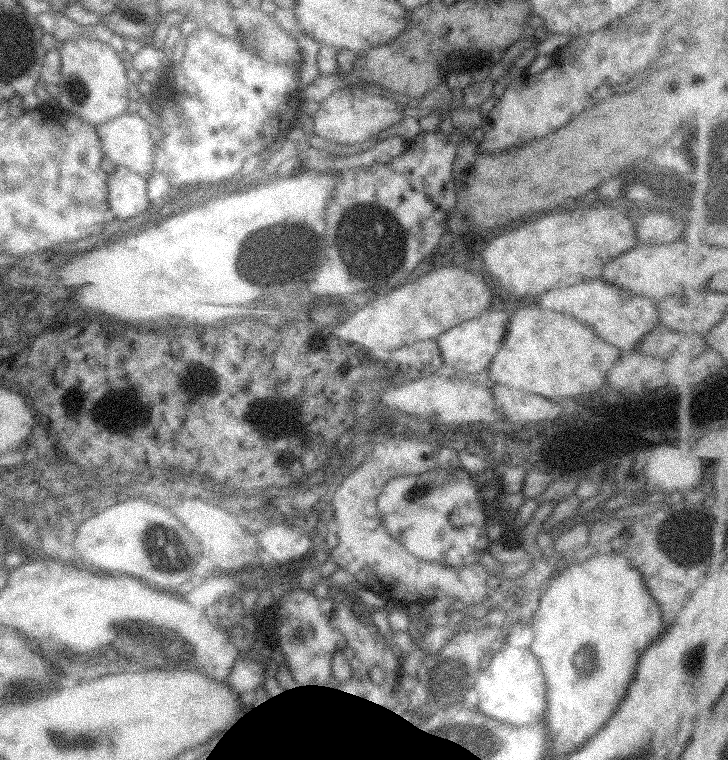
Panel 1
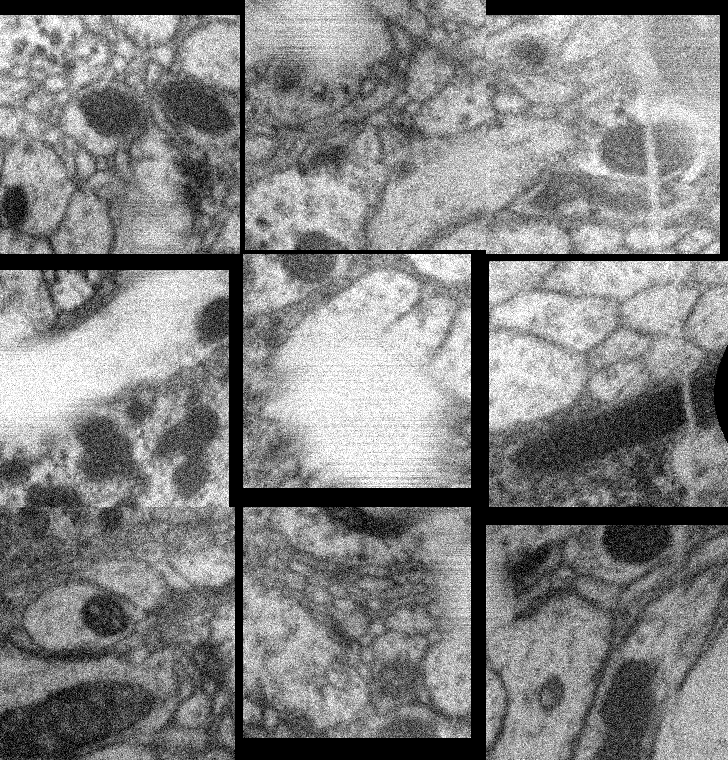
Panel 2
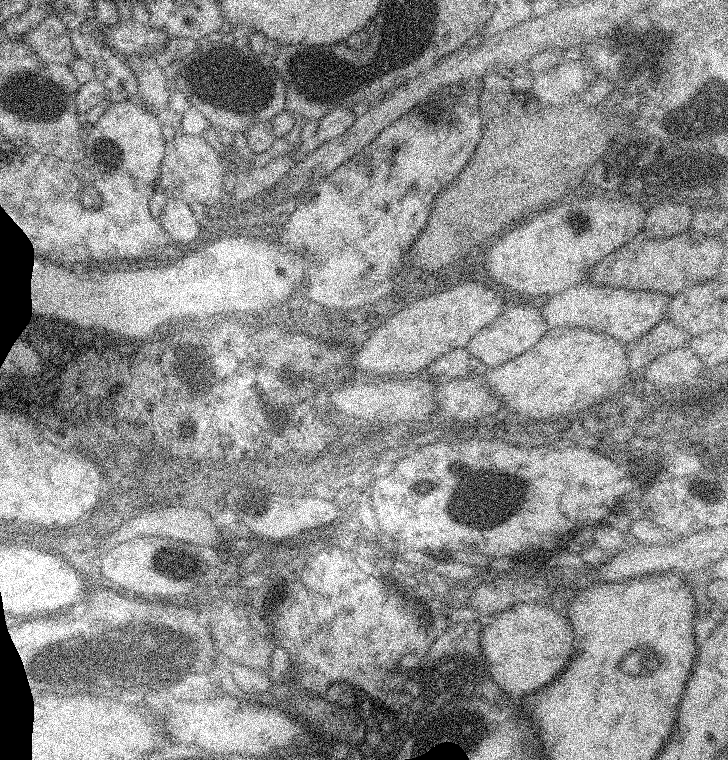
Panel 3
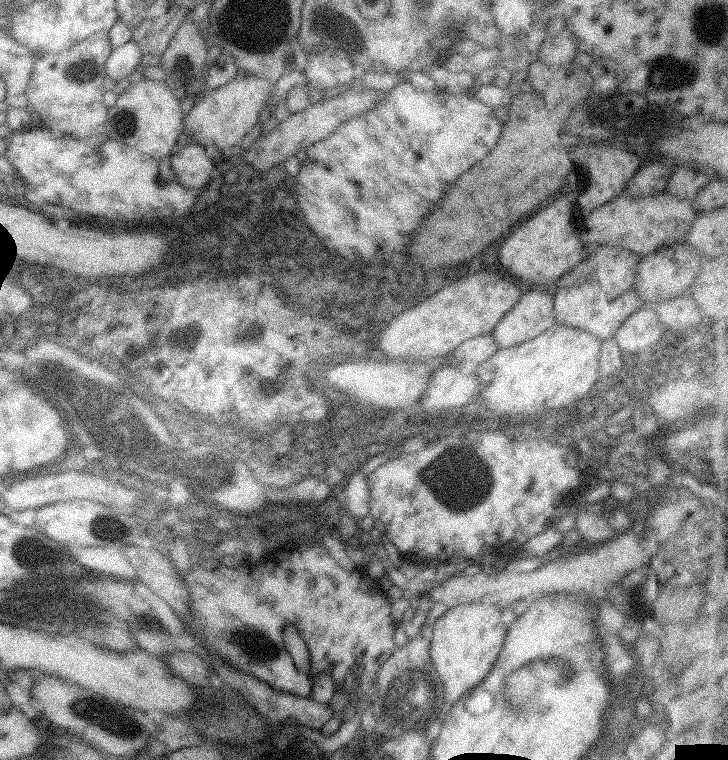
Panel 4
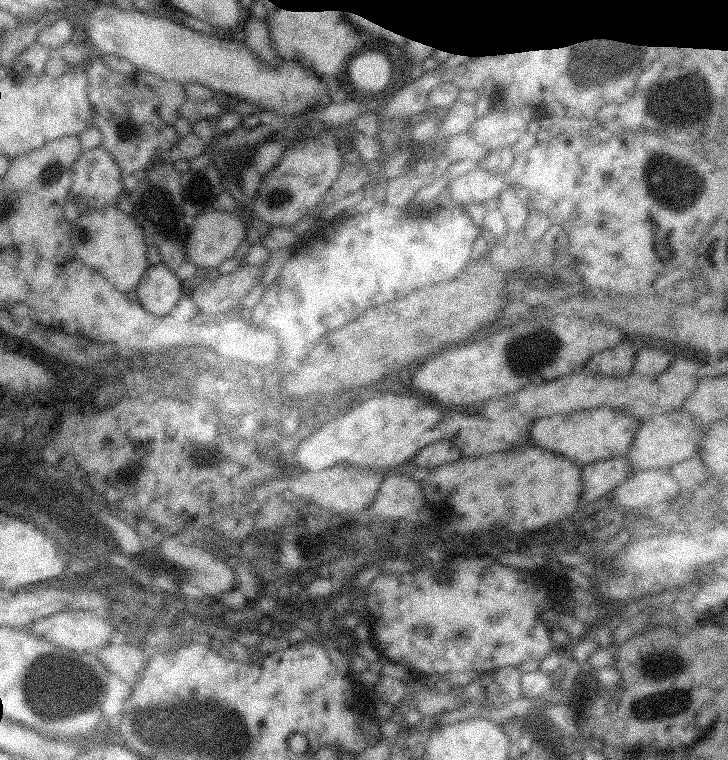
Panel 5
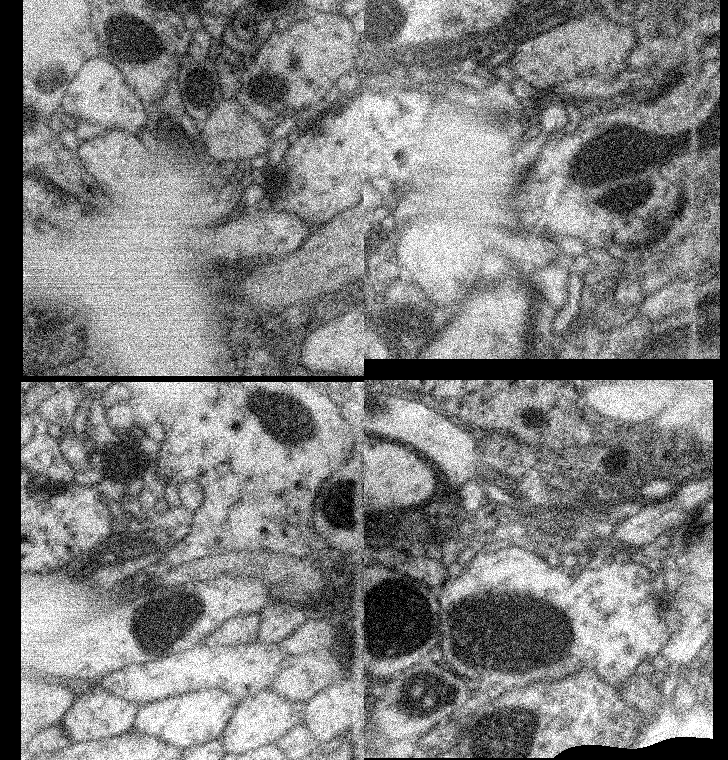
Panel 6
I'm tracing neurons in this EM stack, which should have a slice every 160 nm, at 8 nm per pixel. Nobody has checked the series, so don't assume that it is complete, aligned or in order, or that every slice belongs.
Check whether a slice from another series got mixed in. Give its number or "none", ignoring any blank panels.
none

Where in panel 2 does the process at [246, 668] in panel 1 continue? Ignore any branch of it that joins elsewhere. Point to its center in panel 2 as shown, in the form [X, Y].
[193, 711]

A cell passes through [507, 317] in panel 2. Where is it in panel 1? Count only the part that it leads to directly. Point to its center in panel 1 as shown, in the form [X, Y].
[619, 318]

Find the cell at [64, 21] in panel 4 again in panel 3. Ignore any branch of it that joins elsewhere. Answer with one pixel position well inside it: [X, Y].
[50, 42]

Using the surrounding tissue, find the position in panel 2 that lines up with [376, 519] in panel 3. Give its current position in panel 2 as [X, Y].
[281, 537]

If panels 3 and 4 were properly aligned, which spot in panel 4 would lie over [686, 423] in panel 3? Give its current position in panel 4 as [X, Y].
[654, 382]

